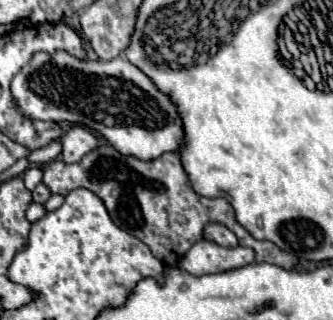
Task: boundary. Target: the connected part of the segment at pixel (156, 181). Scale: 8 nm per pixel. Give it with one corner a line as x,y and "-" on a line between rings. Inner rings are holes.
102,144
92,150
80,164
66,164
60,158
50,162
44,168
42,182
52,194
66,196
70,190
76,188
88,188
98,194
104,200
108,214
114,218
114,222
122,230
128,230
136,238
142,238
142,242
150,246
152,254
164,266
178,264
186,250
194,242
202,240
202,228
208,222
220,222
228,226
238,236
240,246
250,246
256,252
256,262
276,264
286,270
292,270
298,264
296,256
284,252
274,242
252,238
252,234
236,220
234,208
228,200
204,198
196,194
178,154
164,154
154,162
142,162
138,158
120,154
112,144

